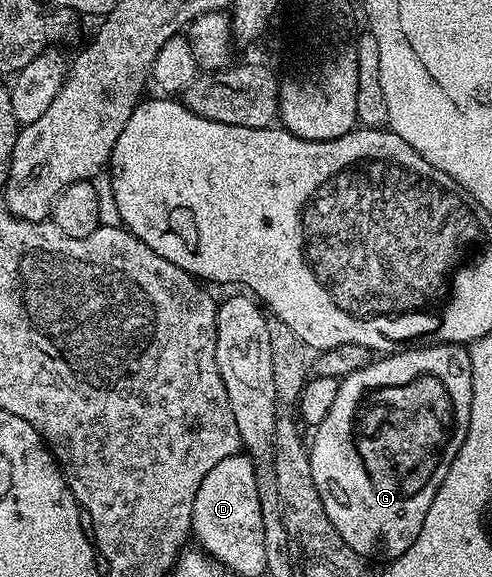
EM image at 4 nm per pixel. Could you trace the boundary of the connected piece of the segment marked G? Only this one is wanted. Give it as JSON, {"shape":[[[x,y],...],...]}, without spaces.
{"shape":[[[462,344],[416,346],[413,350],[399,350],[397,354],[387,354],[373,360],[366,367],[353,371],[339,381],[332,412],[328,412],[328,416],[324,416],[322,423],[313,431],[314,443],[311,441],[308,449],[312,464],[312,480],[316,480],[316,492],[320,492],[320,500],[324,500],[324,512],[328,512],[328,520],[332,520],[336,532],[340,532],[344,544],[348,544],[352,552],[367,560],[393,560],[408,552],[408,548],[412,548],[416,536],[420,536],[424,516],[428,516],[428,508],[432,508],[432,500],[436,500],[436,492],[440,484],[444,484],[444,476],[448,476],[448,468],[452,468],[452,460],[456,460],[456,452],[460,452],[468,436],[471,412],[472,364],[469,349]]]}

